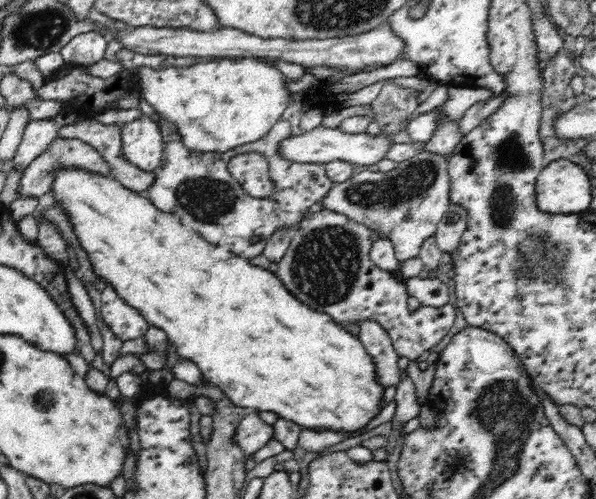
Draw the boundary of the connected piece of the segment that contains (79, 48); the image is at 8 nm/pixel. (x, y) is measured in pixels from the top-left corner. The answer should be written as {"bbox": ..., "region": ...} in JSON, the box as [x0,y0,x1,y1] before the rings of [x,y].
{"bbox":[60,32,107,66],"region":[[[87,32],[72,38],[61,48],[60,53],[67,63],[89,66],[103,58],[106,46],[107,40],[104,36],[96,32]]]}

